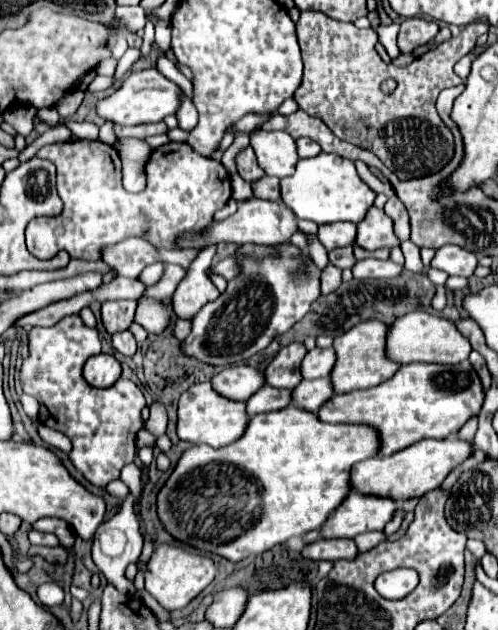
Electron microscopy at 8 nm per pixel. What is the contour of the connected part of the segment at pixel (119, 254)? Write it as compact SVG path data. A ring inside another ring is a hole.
M125 239L121 245L111 245L103 253L103 261L111 265L121 277L137 279L141 271L155 263L175 263L181 265L185 271L189 271L191 261L199 255L201 249L155 249L143 239Z

